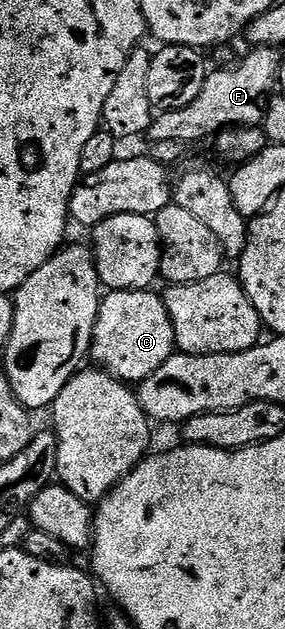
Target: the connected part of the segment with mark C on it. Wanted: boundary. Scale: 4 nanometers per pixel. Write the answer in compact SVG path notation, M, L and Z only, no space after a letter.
M153 290L110 291L102 299L91 349L91 360L97 363L94 365L98 369L109 372L119 380L140 382L155 374L155 370L159 370L159 366L175 354L175 330L164 299L155 293Z

